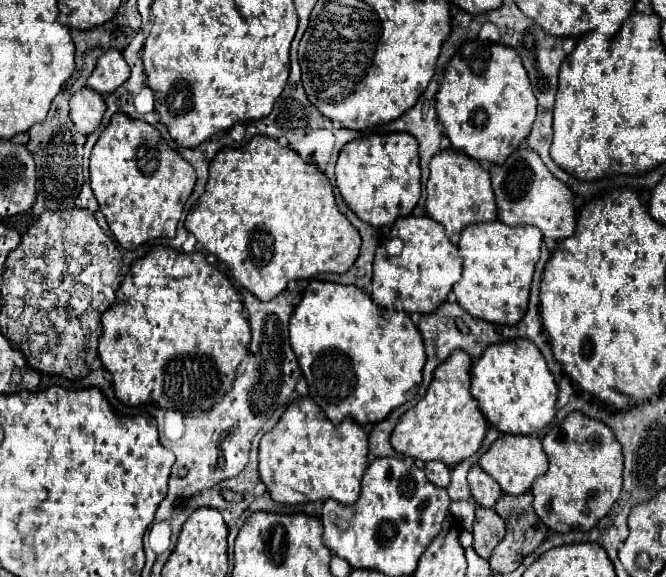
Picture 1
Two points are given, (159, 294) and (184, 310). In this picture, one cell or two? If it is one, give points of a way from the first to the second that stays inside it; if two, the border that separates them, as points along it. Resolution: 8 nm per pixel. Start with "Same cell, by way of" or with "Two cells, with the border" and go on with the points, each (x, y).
Same cell, by way of (173, 298), (177, 306)

